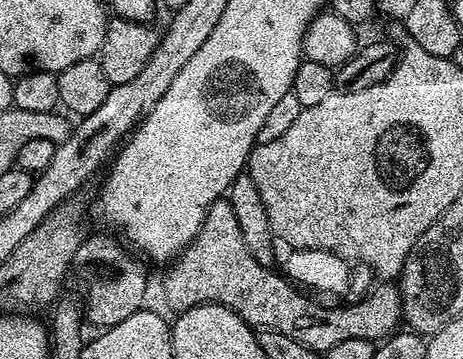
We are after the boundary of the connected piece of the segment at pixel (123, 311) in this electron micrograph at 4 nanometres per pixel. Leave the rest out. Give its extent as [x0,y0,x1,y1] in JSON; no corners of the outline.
[78,236,148,327]

